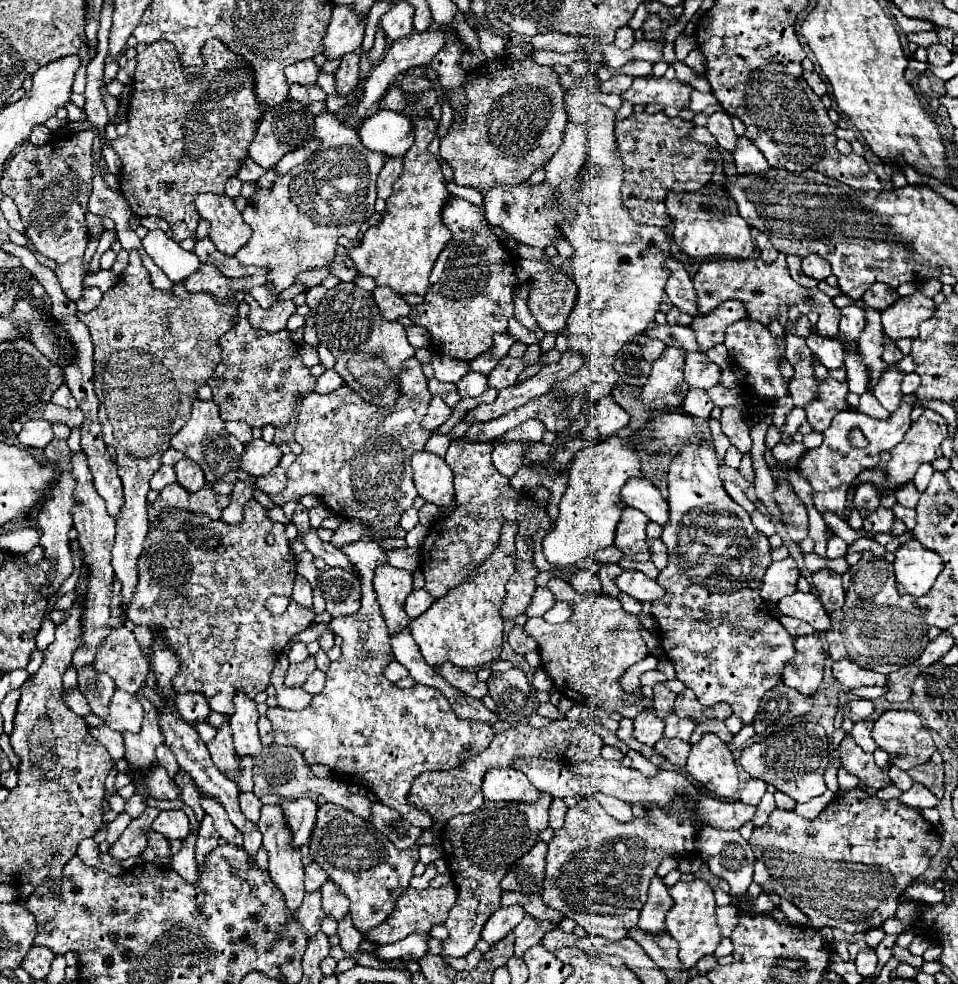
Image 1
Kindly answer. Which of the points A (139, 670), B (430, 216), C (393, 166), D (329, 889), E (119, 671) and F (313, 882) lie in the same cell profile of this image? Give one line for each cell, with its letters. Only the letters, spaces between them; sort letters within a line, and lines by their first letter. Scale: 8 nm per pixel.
A E
B
C
D
F

